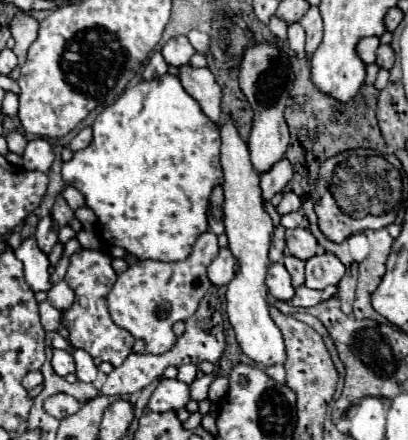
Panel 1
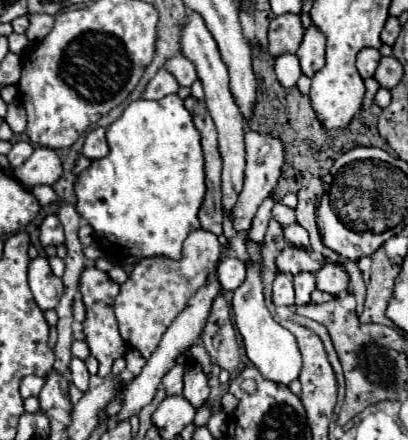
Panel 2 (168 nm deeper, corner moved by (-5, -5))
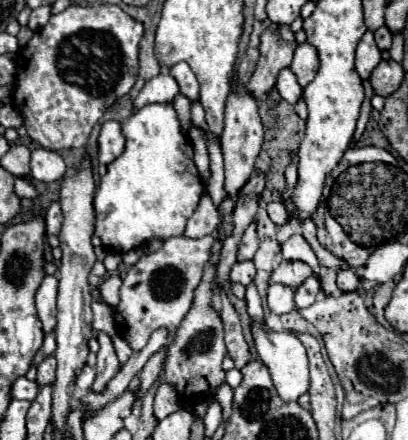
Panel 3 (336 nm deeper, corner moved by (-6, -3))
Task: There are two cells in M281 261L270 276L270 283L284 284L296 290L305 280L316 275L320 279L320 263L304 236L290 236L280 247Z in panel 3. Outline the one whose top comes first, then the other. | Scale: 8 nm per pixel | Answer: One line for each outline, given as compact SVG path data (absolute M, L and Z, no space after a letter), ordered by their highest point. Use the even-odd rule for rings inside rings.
M299 232L290 236L287 242L280 247L281 257L285 260L301 260L308 264L313 270L313 275L320 279L320 263L316 258L316 254L312 251L304 236Z
M281 259L270 276L270 283L284 284L296 290L305 280L313 275L313 270L301 260Z

